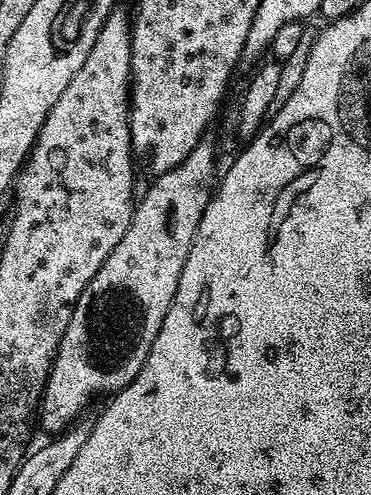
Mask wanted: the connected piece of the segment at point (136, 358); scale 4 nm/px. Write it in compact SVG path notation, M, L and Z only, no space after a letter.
M203 137L195 145L195 149L191 149L191 153L187 153L187 157L183 157L183 161L179 161L179 165L175 165L175 169L171 169L167 173L156 176L152 181L153 184L145 191L145 196L136 200L133 208L133 216L127 225L127 233L123 233L123 238L119 241L119 245L115 245L115 249L111 249L111 253L107 257L107 261L103 261L103 265L99 265L99 273L95 273L95 277L91 277L91 281L87 281L87 289L83 289L83 293L79 293L79 301L75 301L73 312L71 313L71 321L67 321L67 329L61 338L61 344L57 346L57 354L53 357L53 366L49 369L49 379L45 383L45 393L41 397L39 404L39 419L41 415L41 423L47 430L53 431L49 433L60 433L66 427L73 426L82 418L81 415L89 407L92 399L97 399L100 395L104 397L112 397L121 391L137 376L139 369L143 369L143 361L147 361L147 353L151 353L151 345L155 345L155 337L159 337L159 329L163 325L163 317L167 317L167 309L171 309L171 301L175 297L175 289L179 285L179 273L183 273L183 265L187 261L187 253L193 244L193 238L197 236L199 229L199 221L203 217L203 213L207 209L209 200L212 199L215 190L215 180L219 175L219 167L217 171L217 147L209 140L209 137Z

